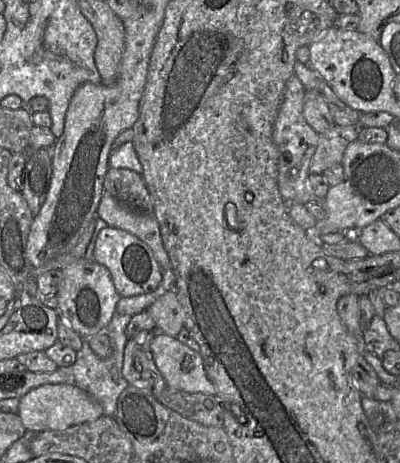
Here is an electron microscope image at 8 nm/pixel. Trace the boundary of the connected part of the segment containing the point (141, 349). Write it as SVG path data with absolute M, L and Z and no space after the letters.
M142 331L127 340L121 372L130 386L149 391L157 400L166 384L150 351L150 341L155 333L156 331Z

